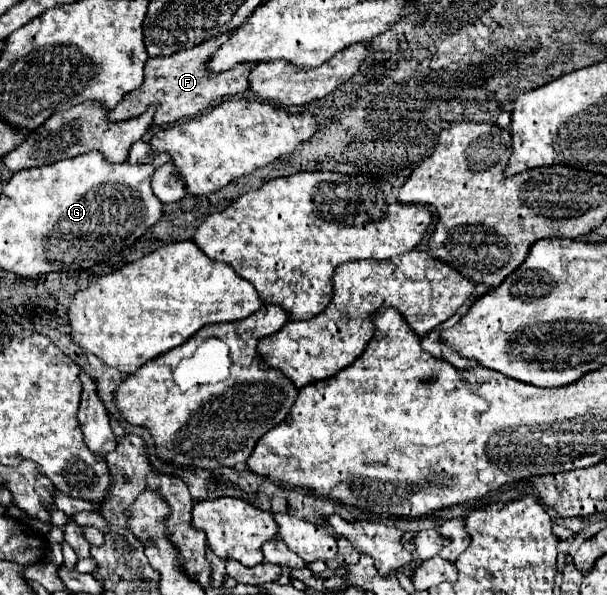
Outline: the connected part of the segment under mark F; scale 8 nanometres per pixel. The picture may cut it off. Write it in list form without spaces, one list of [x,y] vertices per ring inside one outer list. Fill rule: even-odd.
[[[224,33],[222,37],[212,37],[204,41],[202,45],[196,45],[194,49],[184,49],[178,51],[170,57],[152,57],[146,61],[144,67],[144,83],[140,89],[130,91],[112,111],[110,119],[114,121],[126,121],[132,117],[142,115],[150,105],[158,103],[158,109],[168,109],[170,111],[170,123],[176,123],[180,119],[194,117],[198,113],[204,113],[212,105],[216,105],[220,99],[232,97],[232,95],[242,95],[248,91],[248,75],[256,63],[240,63],[228,71],[222,73],[212,73],[208,71],[208,61],[212,59],[214,51],[228,41],[230,33]]]

